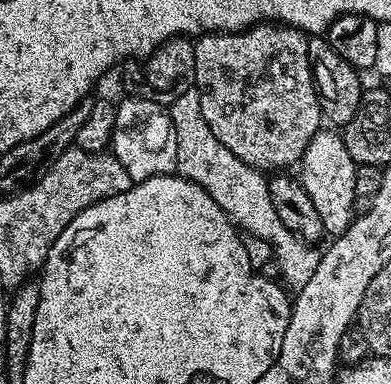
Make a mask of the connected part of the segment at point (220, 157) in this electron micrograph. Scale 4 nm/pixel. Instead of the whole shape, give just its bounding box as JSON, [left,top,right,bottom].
[168,87,321,290]

